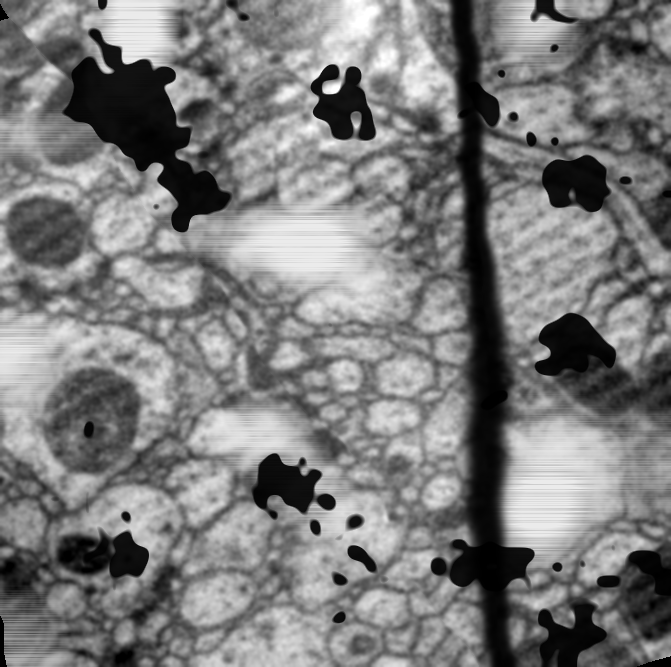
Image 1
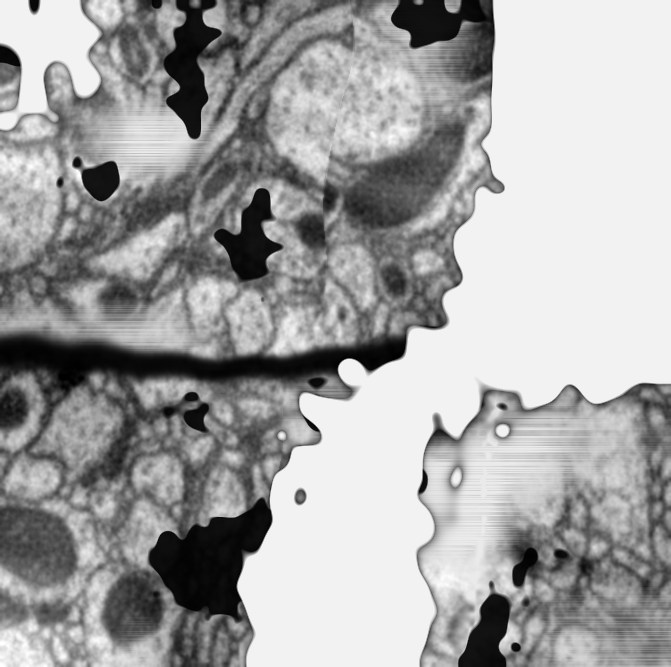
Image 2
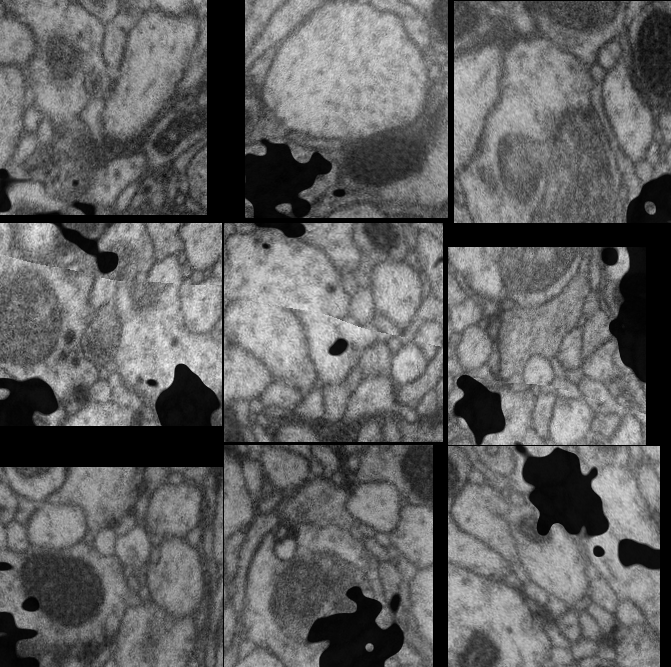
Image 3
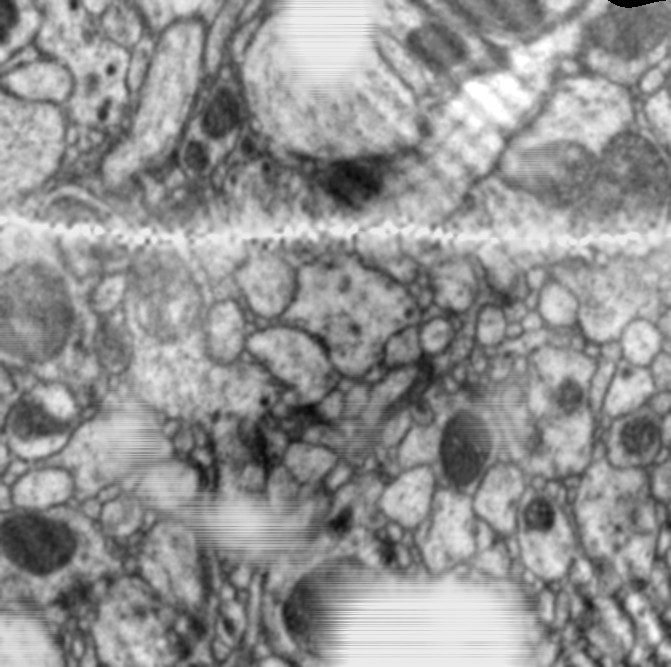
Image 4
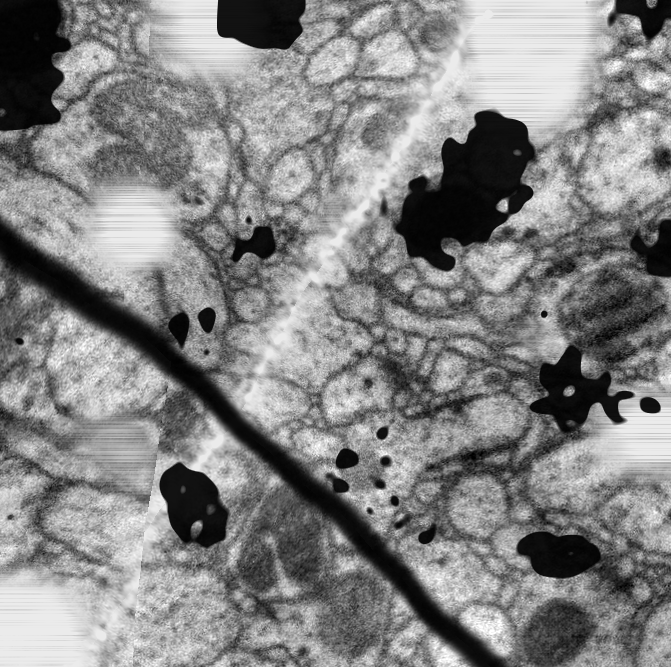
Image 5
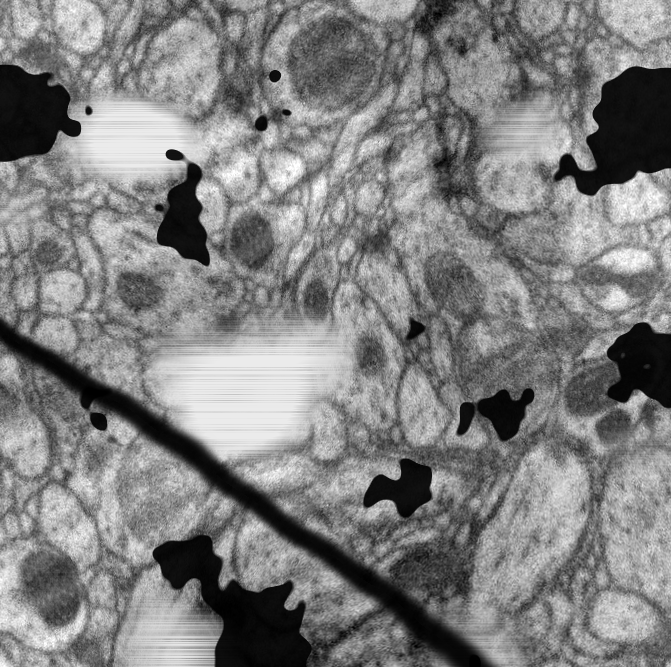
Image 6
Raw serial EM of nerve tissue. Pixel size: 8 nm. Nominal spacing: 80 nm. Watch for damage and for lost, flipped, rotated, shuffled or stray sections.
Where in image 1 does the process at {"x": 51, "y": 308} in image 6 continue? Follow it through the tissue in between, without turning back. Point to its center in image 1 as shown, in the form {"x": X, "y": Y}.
{"x": 386, "y": 609}

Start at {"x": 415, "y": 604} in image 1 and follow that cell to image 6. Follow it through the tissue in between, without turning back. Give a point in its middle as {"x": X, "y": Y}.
{"x": 51, "y": 334}

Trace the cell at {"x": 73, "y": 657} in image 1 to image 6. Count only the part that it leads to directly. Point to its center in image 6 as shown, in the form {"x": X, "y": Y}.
{"x": 77, "y": 24}

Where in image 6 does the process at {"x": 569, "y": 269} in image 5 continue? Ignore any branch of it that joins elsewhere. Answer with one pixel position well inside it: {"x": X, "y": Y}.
{"x": 321, "y": 67}

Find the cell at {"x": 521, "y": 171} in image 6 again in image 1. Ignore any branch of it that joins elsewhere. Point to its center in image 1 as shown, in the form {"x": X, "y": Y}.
{"x": 158, "y": 197}

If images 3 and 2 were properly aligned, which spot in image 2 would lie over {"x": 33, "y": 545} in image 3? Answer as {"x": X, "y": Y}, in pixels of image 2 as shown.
{"x": 3, "y": 498}

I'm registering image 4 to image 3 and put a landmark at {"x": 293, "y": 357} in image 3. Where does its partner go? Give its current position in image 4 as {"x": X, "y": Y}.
{"x": 319, "y": 367}

